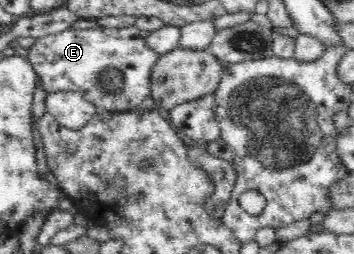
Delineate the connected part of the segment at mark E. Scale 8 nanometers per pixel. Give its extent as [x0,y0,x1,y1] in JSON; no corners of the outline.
[27,25,159,112]

